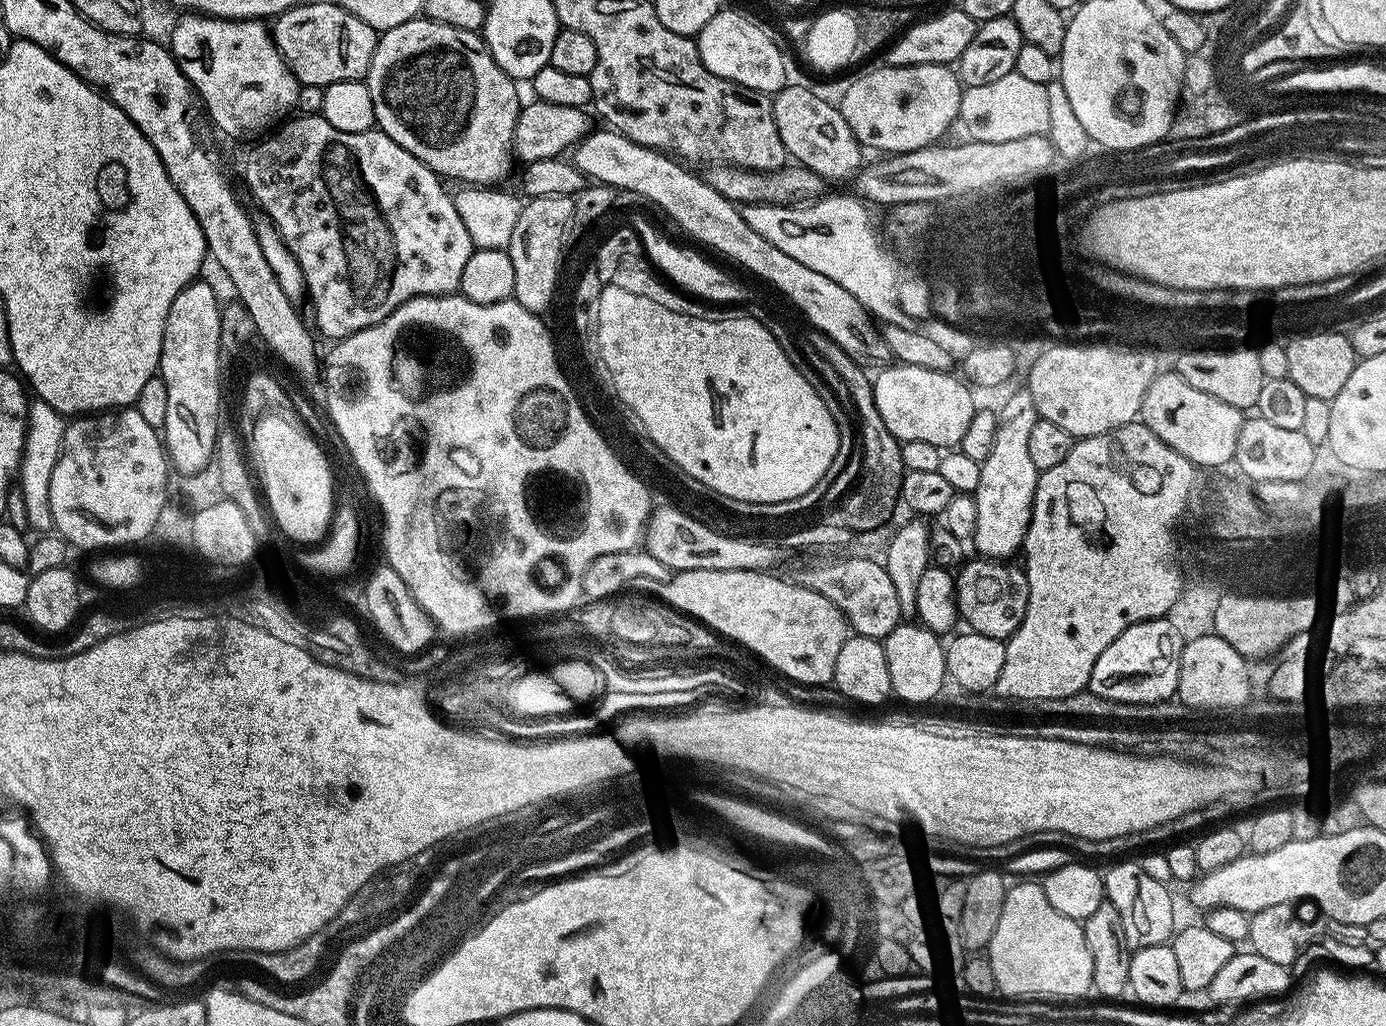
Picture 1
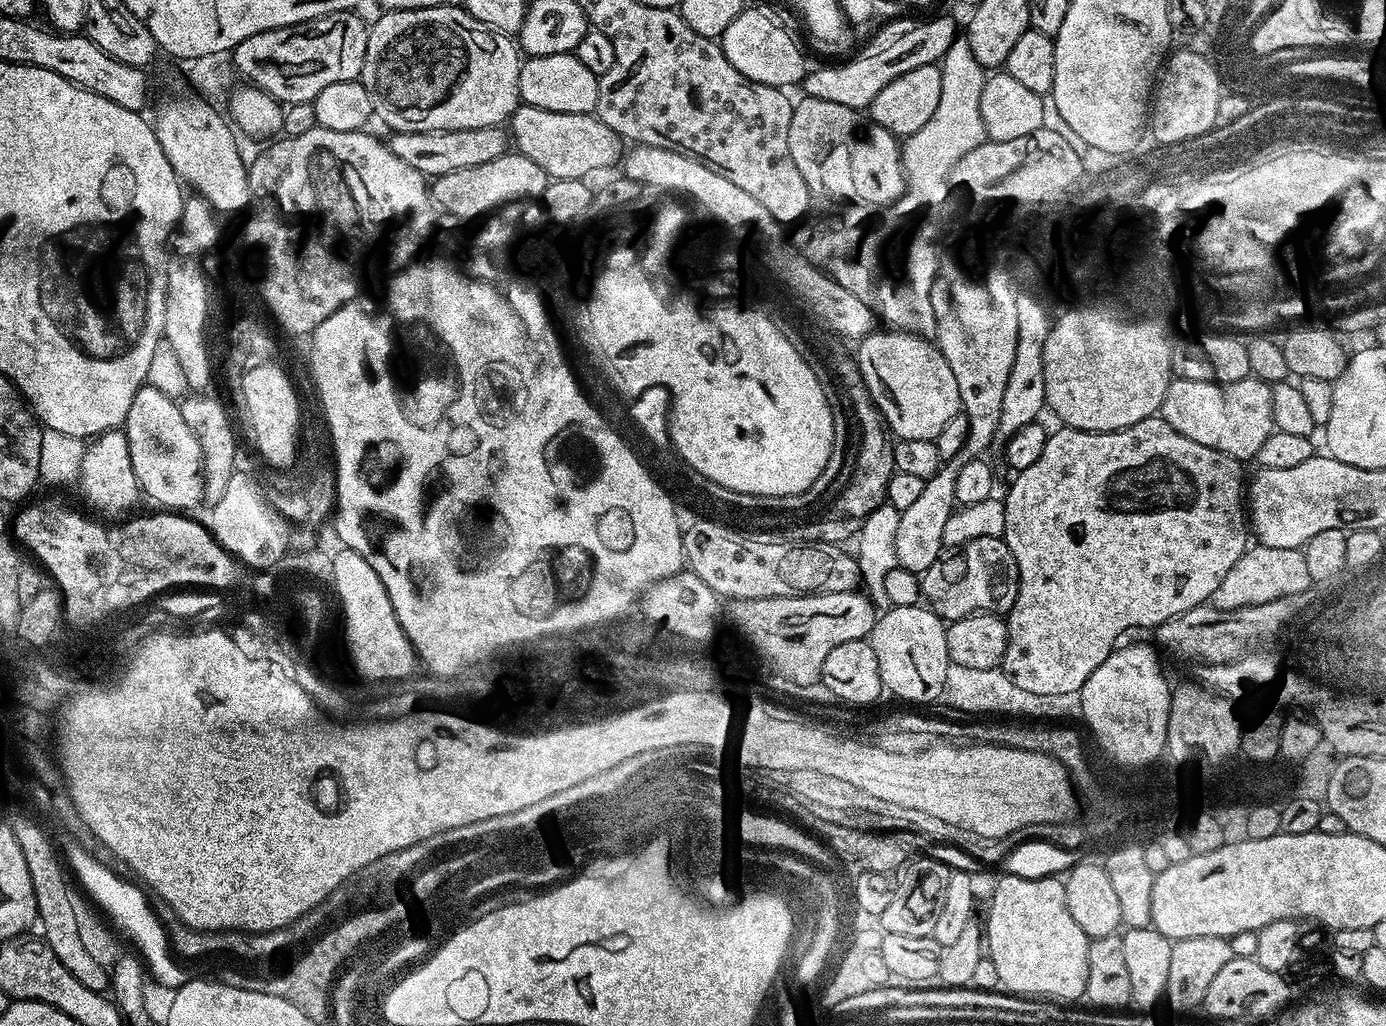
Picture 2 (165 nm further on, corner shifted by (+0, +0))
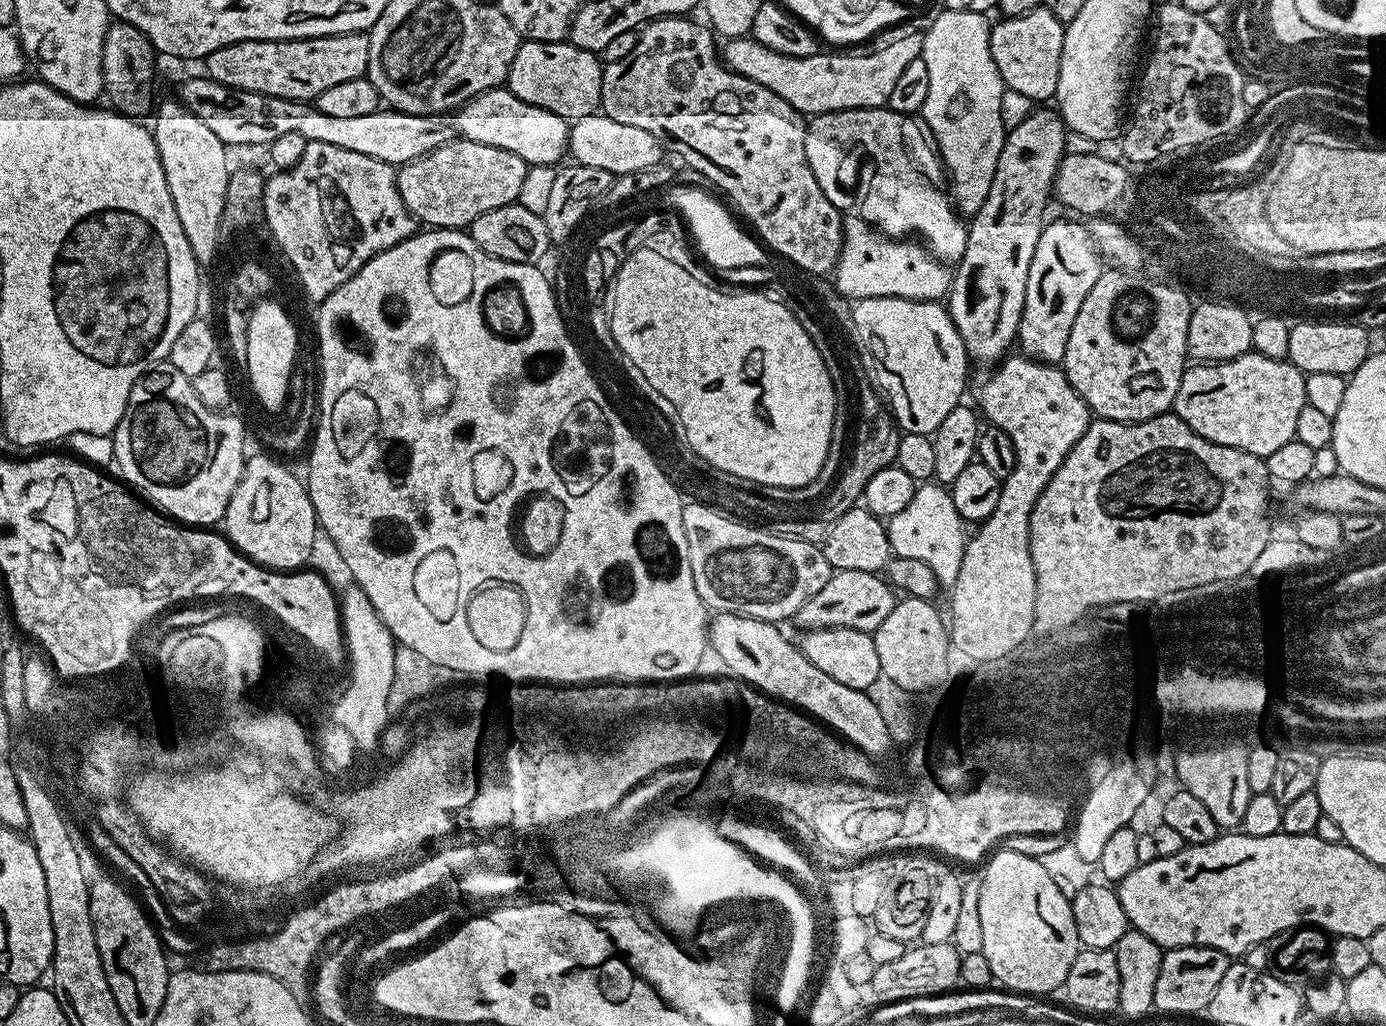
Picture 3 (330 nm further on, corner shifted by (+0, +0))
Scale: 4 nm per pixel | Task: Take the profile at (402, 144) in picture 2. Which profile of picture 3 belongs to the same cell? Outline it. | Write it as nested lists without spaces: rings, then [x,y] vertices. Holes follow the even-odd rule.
[[[207,75],[192,76],[180,84],[179,103],[193,112],[223,144],[264,143],[272,144],[282,134],[302,134],[308,142],[326,142],[326,146],[339,146],[353,154],[366,154],[393,166],[409,164],[422,158],[443,144],[454,139],[454,129],[447,119],[440,116],[419,116],[395,110],[377,110],[374,114],[358,114],[355,118],[334,118],[322,114],[315,103],[290,98],[258,94],[222,86]]]

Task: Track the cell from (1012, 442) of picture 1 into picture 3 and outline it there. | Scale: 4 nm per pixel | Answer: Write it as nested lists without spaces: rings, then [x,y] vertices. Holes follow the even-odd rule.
[[[1056,220],[1045,223],[1042,234],[1038,238],[1038,250],[1034,250],[1034,262],[1030,262],[1030,274],[1026,278],[1026,298],[1024,309],[1020,315],[1018,348],[1029,360],[1037,360],[1040,364],[1059,365],[1066,354],[1066,342],[1070,342],[1070,330],[1074,330],[1074,318],[1078,318],[1078,310],[1082,310],[1082,302],[1086,302],[1086,294],[1098,282],[1102,275],[1102,257],[1096,244],[1091,240],[1087,227],[1083,223],[1075,224],[1072,220]]]

